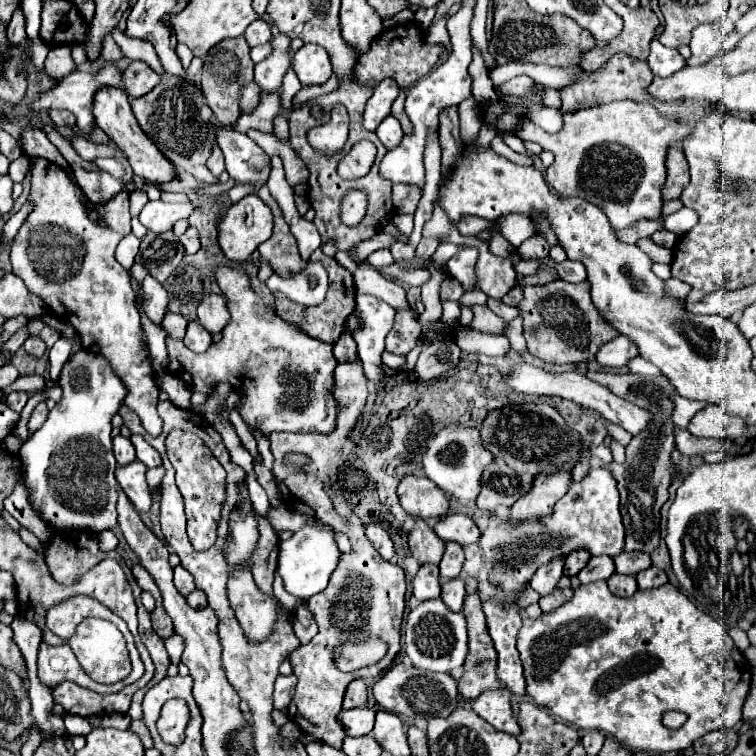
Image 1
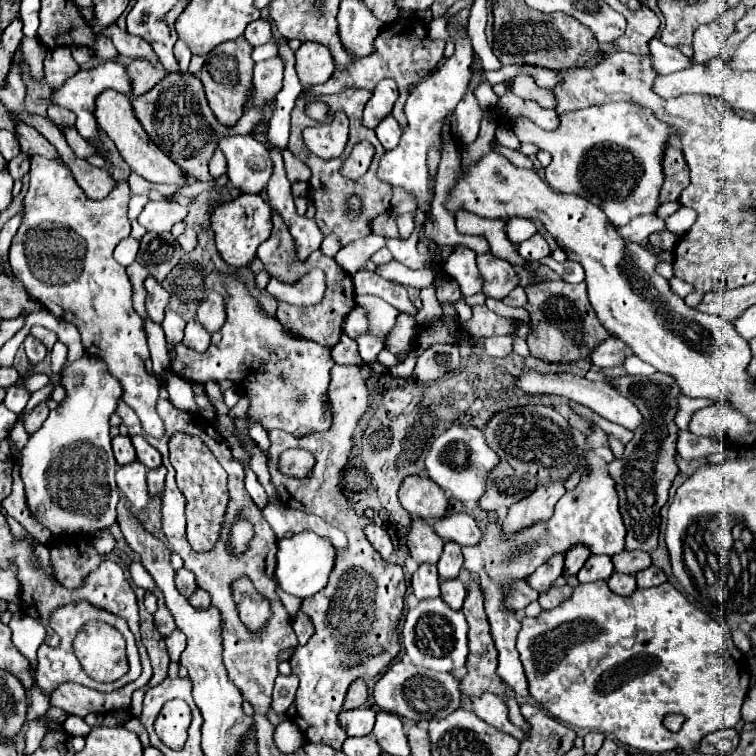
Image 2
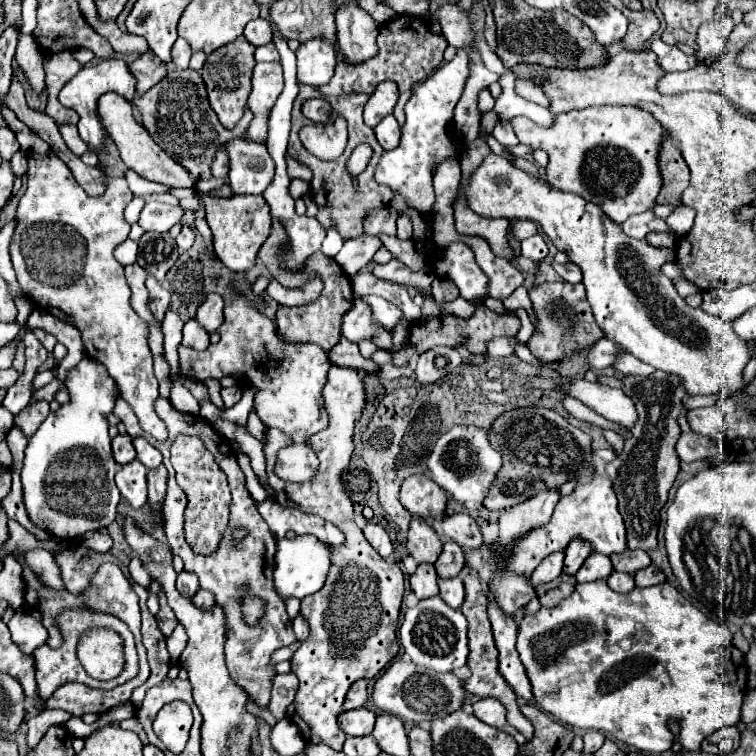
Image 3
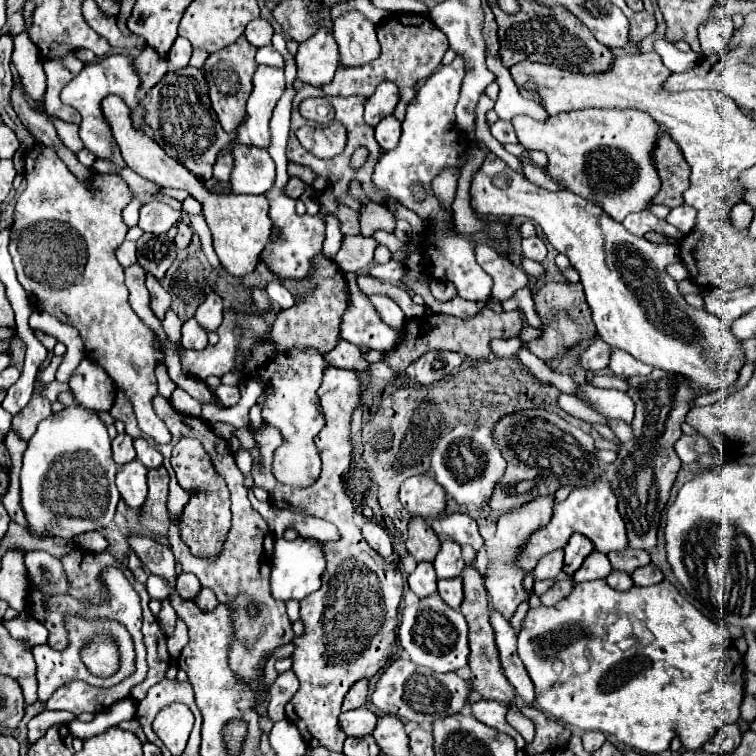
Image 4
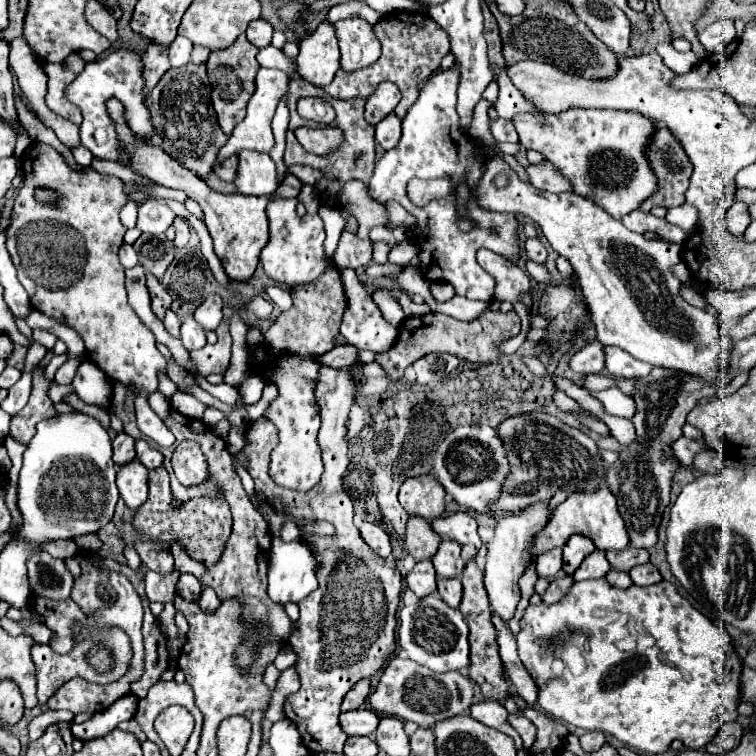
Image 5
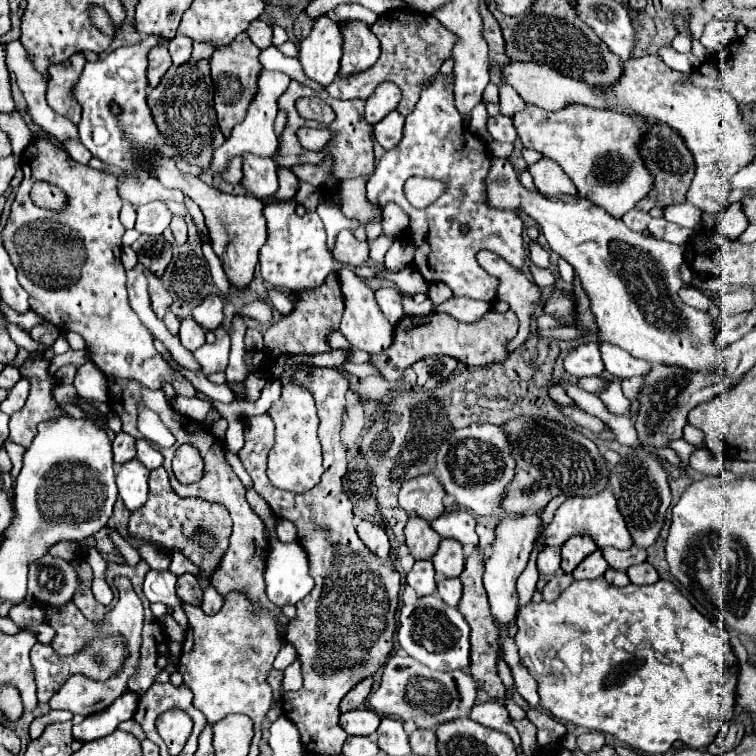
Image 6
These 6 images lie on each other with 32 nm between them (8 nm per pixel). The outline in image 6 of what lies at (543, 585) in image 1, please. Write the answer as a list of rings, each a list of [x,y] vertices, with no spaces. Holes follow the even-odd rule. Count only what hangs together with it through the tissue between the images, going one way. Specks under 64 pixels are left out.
[[[544,548],[538,554],[538,572],[540,574],[556,574],[560,570],[560,548]]]

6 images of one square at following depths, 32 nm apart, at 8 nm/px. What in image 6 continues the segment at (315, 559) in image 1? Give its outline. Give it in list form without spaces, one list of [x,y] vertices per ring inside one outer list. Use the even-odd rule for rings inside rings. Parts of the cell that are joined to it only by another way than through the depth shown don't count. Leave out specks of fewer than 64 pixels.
[[[274,540],[270,544],[264,578],[268,600],[272,600],[276,606],[296,604],[296,600],[302,600],[314,590],[308,554],[300,542],[284,544],[280,540]]]

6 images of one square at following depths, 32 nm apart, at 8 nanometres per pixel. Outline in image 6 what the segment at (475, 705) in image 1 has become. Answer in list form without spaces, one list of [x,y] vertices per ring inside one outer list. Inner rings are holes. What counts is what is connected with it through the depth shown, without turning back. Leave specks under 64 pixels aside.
[[[490,700],[490,702],[482,702],[482,704],[476,704],[472,708],[472,714],[470,714],[472,720],[488,726],[488,728],[494,728],[494,730],[500,730],[504,734],[508,734],[512,738],[512,742],[516,746],[520,746],[520,734],[516,732],[516,728],[512,726],[510,722],[510,716],[508,716],[508,710],[498,704],[496,700]]]

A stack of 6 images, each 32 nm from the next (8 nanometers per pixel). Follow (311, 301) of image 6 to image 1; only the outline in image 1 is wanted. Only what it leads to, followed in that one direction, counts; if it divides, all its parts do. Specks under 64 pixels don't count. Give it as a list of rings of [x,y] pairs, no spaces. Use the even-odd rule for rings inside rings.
[[[320,250],[314,252],[312,260],[320,260],[324,262],[324,266],[328,266],[328,274],[330,274],[330,288],[328,288],[328,294],[326,294],[326,300],[318,306],[302,306],[302,304],[296,304],[292,300],[288,300],[284,294],[276,292],[274,298],[276,298],[276,314],[288,322],[294,322],[298,324],[304,332],[308,332],[310,336],[314,338],[320,338],[323,342],[335,344],[336,340],[340,337],[340,334],[344,332],[344,326],[346,326],[346,320],[348,316],[354,312],[356,308],[356,286],[354,286],[354,280],[352,280],[352,274],[346,270],[346,268],[340,268],[340,264],[334,260],[334,258],[328,258],[324,256]]]

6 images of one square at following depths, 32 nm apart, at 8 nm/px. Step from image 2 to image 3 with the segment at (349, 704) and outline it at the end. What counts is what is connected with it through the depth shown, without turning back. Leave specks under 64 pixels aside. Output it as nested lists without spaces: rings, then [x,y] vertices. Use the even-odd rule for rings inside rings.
[[[356,680],[352,684],[352,688],[348,690],[346,694],[346,700],[344,700],[344,710],[354,710],[354,708],[362,708],[366,698],[368,698],[368,692],[366,692],[366,680]]]

